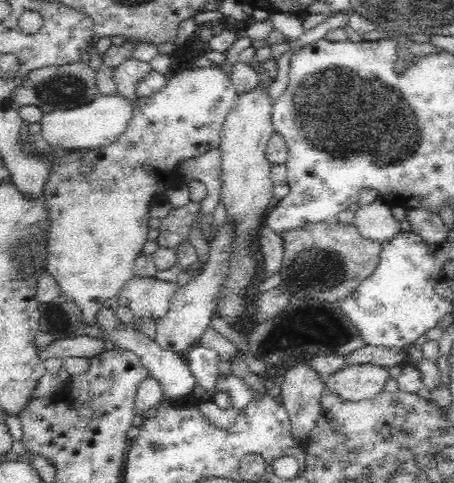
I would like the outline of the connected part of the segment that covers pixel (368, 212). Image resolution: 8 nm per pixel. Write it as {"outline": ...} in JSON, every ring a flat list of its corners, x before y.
{"outline":[[380,198,363,205,352,214,353,224,367,239,382,243,390,241,396,234,403,231,399,225,400,222,393,217,390,206]]}

